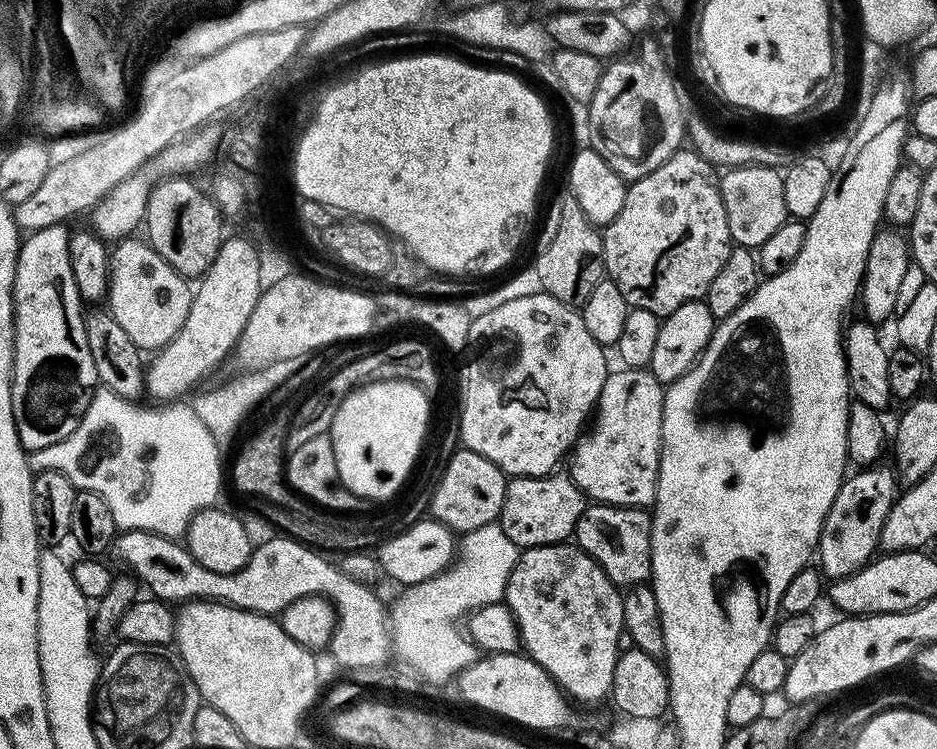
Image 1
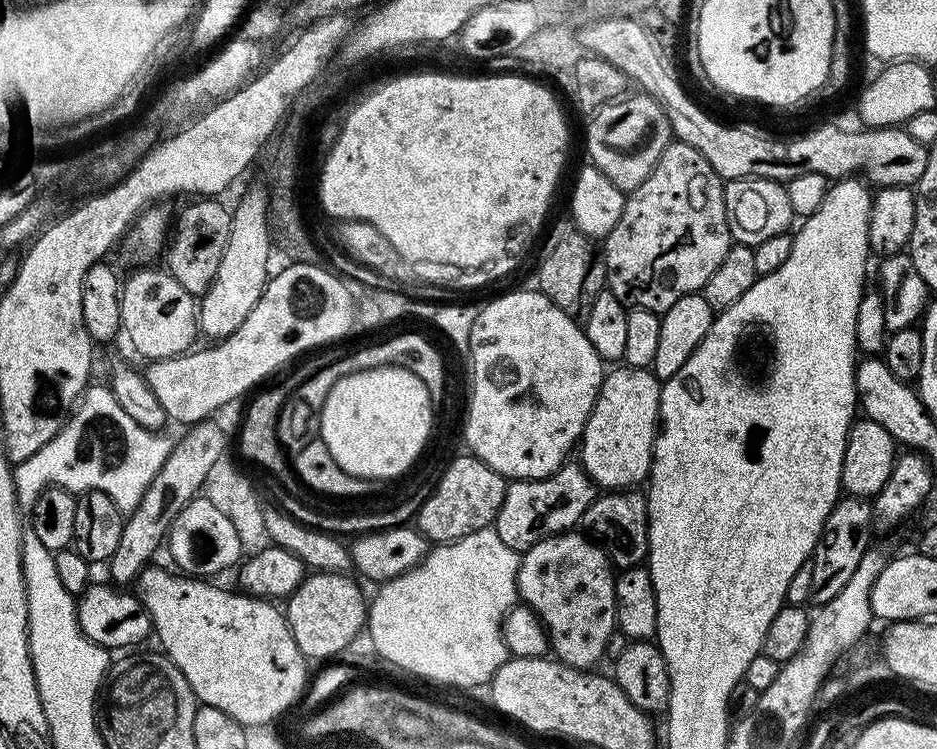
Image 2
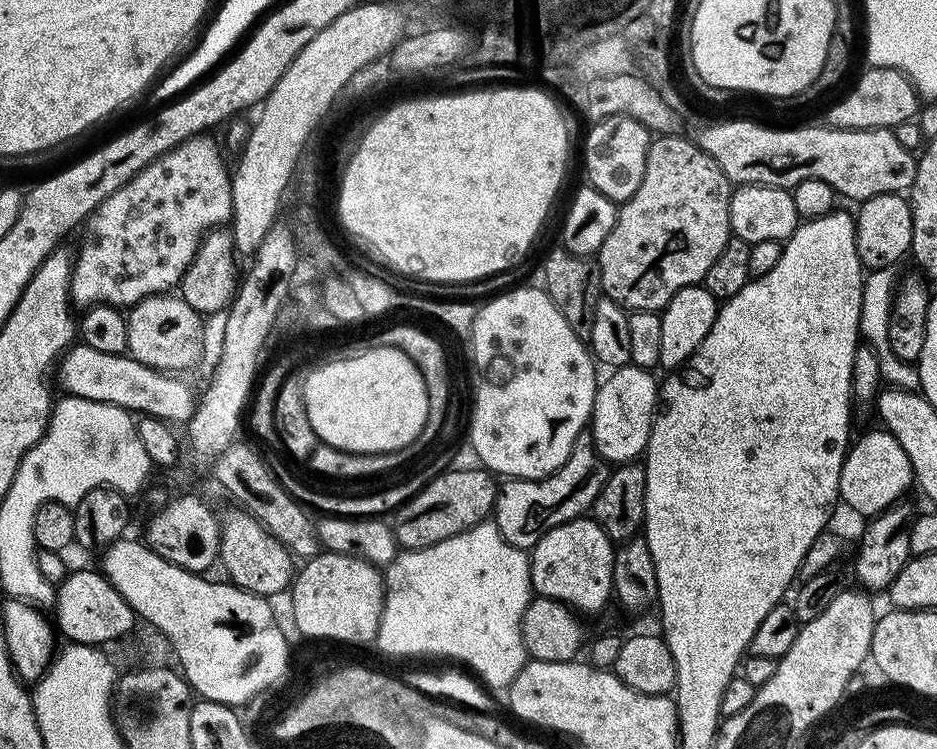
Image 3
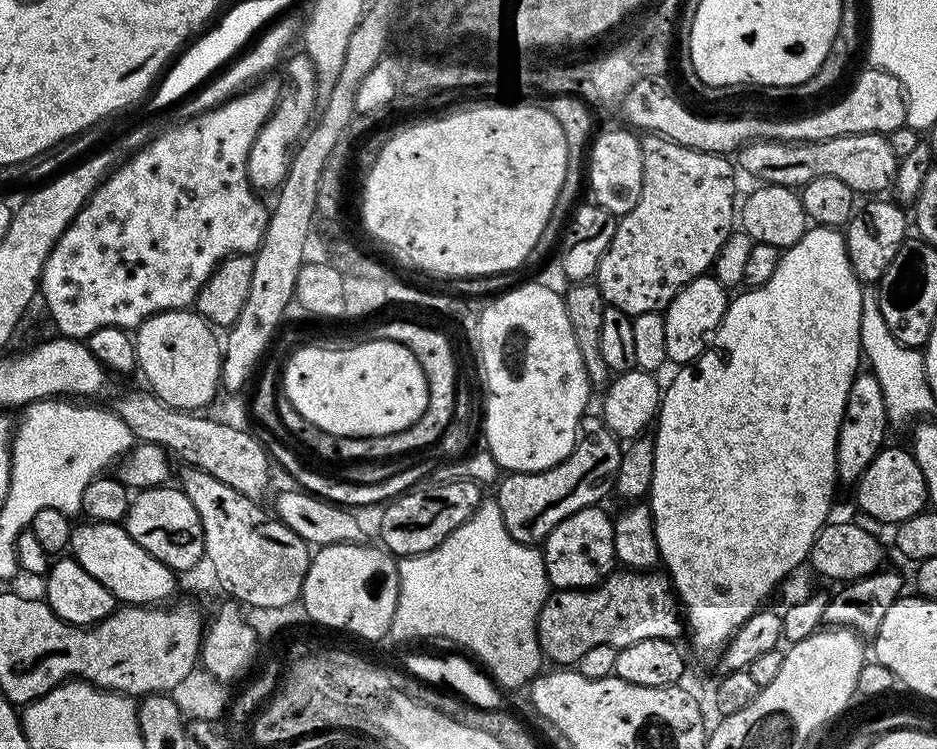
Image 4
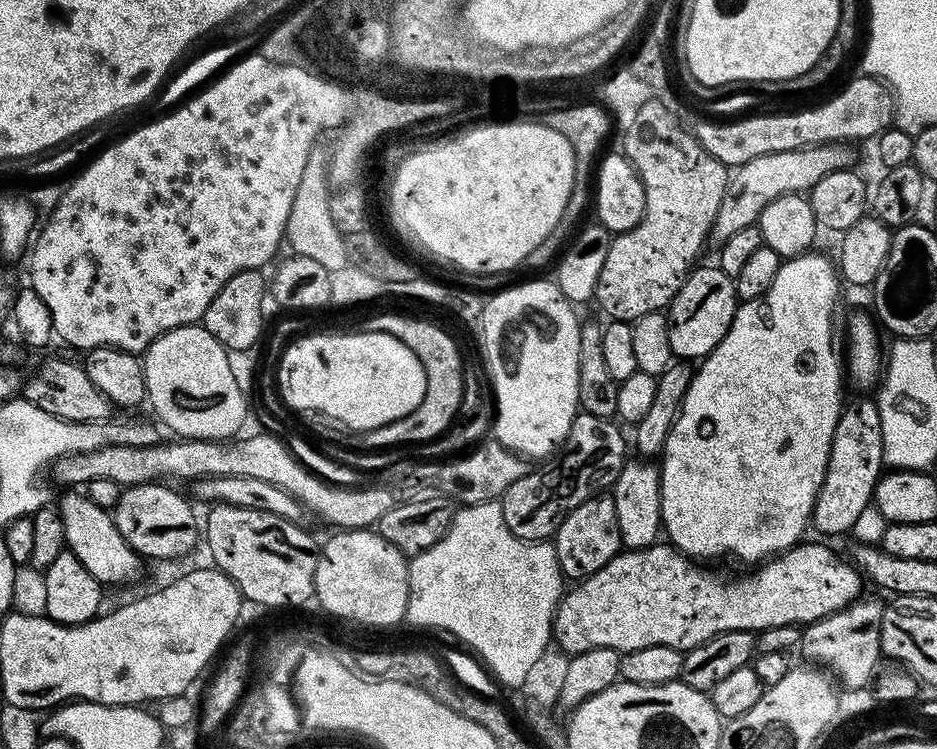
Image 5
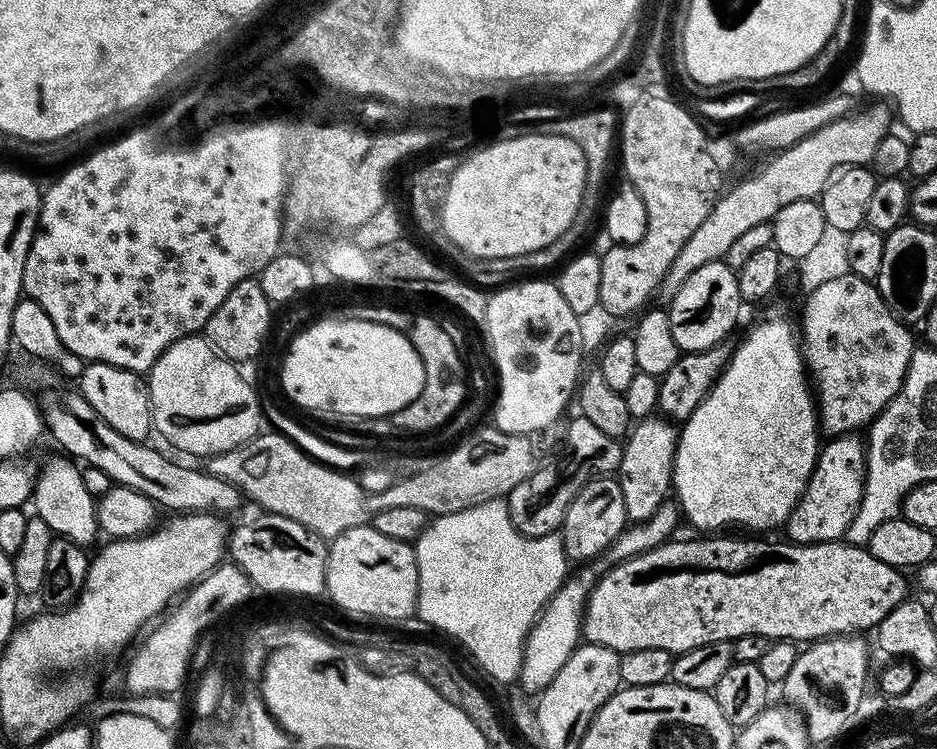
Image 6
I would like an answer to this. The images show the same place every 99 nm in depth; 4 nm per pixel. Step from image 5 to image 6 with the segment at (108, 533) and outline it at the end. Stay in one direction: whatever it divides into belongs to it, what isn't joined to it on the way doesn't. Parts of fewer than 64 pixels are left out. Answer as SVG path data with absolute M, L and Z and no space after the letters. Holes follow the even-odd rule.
M63 459L39 469L30 504L31 507L36 507L33 508L35 515L40 516L42 522L46 522L46 526L50 526L50 530L57 537L88 546L98 536L96 500L86 490L86 482L82 482L81 469L71 459Z

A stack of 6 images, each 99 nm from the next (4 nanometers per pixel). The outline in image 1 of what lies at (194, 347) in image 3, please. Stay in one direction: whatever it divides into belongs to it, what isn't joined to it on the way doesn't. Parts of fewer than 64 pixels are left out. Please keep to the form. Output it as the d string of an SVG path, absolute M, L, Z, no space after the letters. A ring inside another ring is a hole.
M125 238L110 252L106 308L140 350L159 350L181 330L190 313L193 289L143 239ZM108 304L108 305L107 305Z

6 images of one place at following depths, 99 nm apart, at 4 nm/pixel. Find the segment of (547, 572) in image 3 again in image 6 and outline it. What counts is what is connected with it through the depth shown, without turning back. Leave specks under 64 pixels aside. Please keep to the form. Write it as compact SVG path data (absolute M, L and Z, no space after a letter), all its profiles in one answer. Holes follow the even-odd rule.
M597 476L595 480L586 482L586 486L582 486L582 490L578 490L574 502L570 502L570 506L566 510L566 518L558 529L558 535L564 542L564 552L568 555L569 561L592 562L588 560L594 559L595 556L603 557L607 553L610 545L622 535L629 523L626 514L626 502L622 498L622 486L619 479L612 476Z

